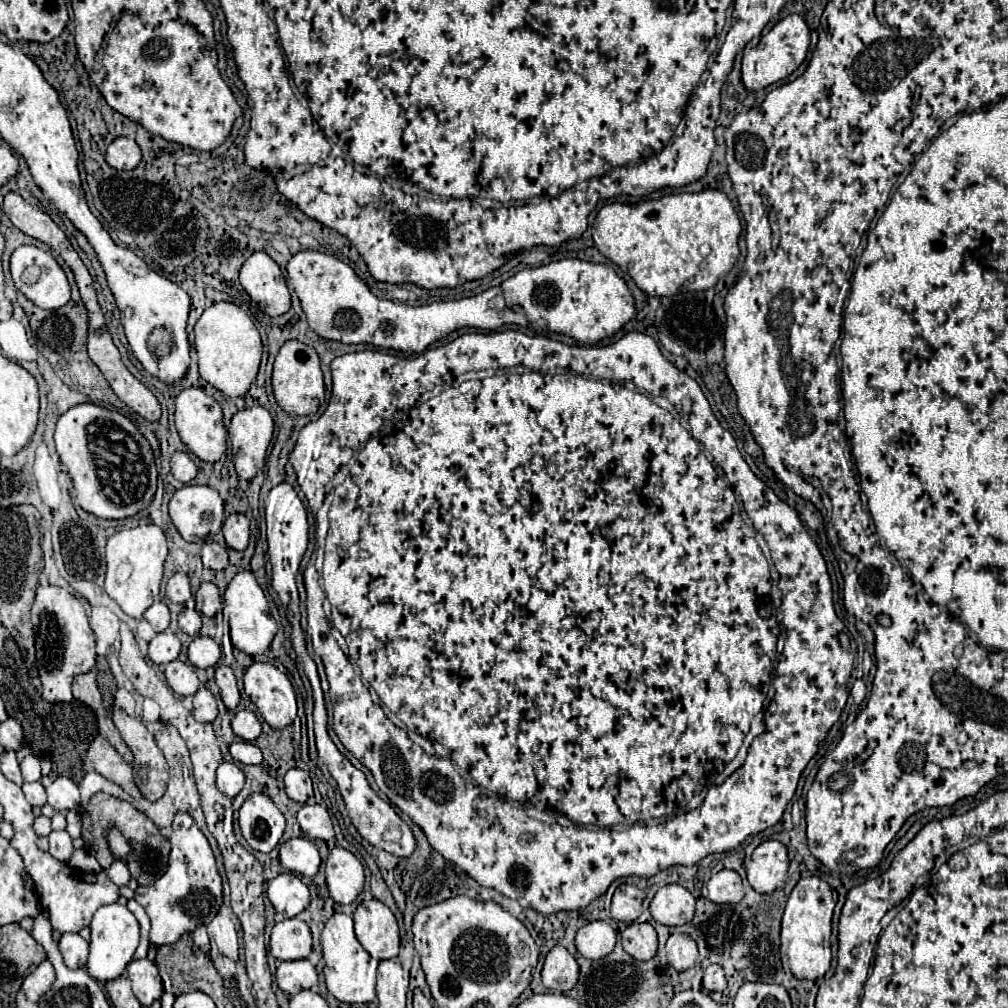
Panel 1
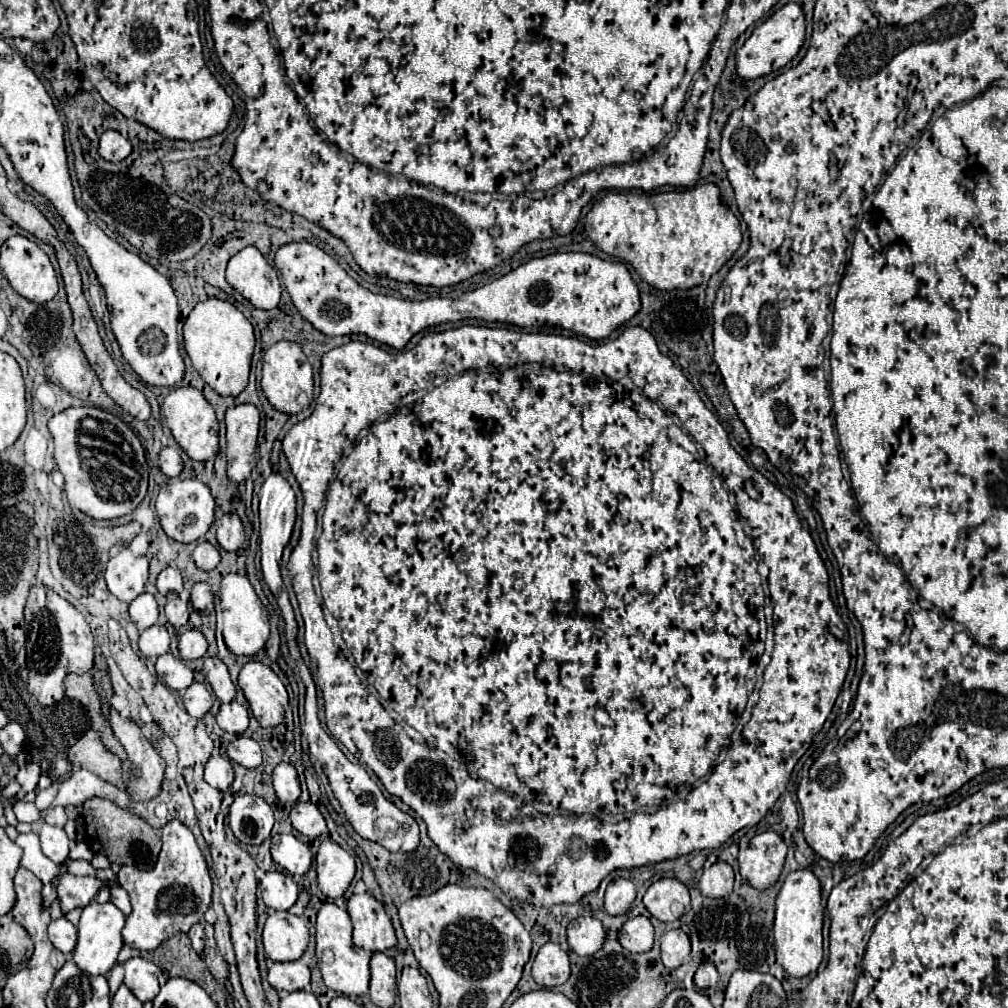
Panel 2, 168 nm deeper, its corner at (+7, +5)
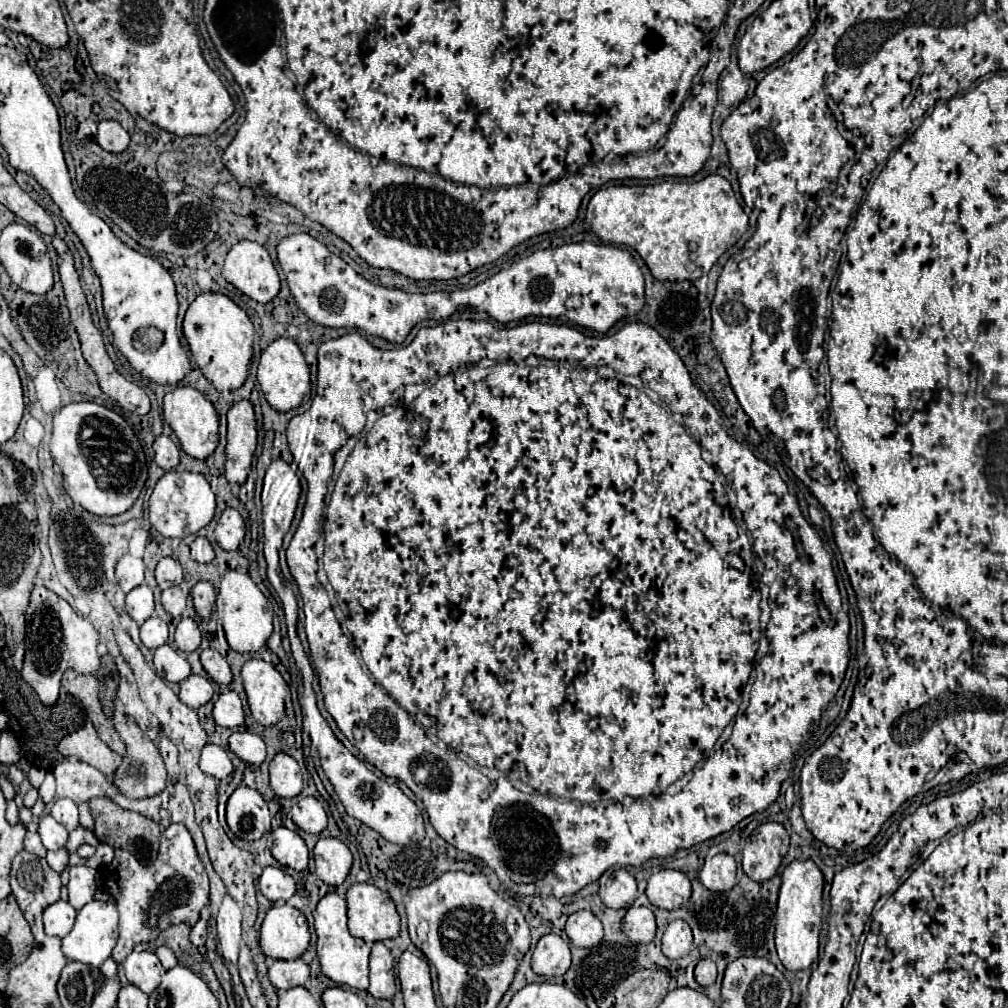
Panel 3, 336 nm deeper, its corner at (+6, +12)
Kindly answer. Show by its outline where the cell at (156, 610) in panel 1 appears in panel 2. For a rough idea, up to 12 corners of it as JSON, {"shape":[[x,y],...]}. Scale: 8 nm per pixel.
{"shape":[[150,593],[130,603],[130,617],[138,629],[158,621],[158,603]]}

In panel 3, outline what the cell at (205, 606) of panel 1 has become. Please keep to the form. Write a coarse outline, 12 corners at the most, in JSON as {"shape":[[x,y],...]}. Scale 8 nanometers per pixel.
{"shape":[[197,582],[191,590],[195,612],[209,620],[215,606],[211,582]]}

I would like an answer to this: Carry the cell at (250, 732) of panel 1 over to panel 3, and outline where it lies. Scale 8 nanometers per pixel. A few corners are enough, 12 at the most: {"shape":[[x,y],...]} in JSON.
{"shape":[[225,690],[213,706],[217,726],[239,728],[245,710],[239,694]]}

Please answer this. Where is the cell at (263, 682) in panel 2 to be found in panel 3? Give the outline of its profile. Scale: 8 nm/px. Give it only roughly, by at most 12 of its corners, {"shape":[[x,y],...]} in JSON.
{"shape":[[263,658],[241,678],[251,716],[275,726],[285,714],[287,682]]}

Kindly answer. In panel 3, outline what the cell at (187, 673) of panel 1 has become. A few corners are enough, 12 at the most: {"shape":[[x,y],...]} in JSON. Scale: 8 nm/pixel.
{"shape":[[163,644],[153,654],[155,670],[167,682],[191,674],[189,662]]}

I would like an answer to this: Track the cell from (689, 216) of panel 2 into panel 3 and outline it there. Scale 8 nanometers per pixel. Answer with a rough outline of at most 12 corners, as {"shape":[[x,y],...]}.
{"shape":[[731,184],[607,186],[586,221],[657,280],[697,280],[749,228]]}

